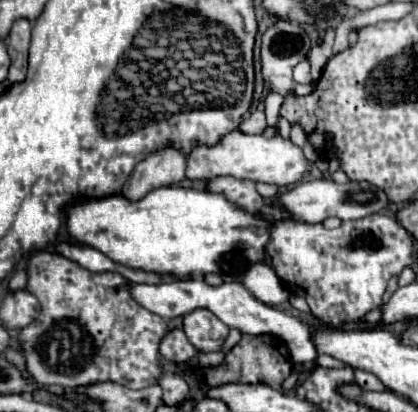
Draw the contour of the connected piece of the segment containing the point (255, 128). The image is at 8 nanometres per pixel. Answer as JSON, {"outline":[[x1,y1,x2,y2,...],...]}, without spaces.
{"outline":[[263,103,257,105,257,109,239,125,239,129,243,133,263,133,267,127,267,121,265,121,265,111,263,111]]}

